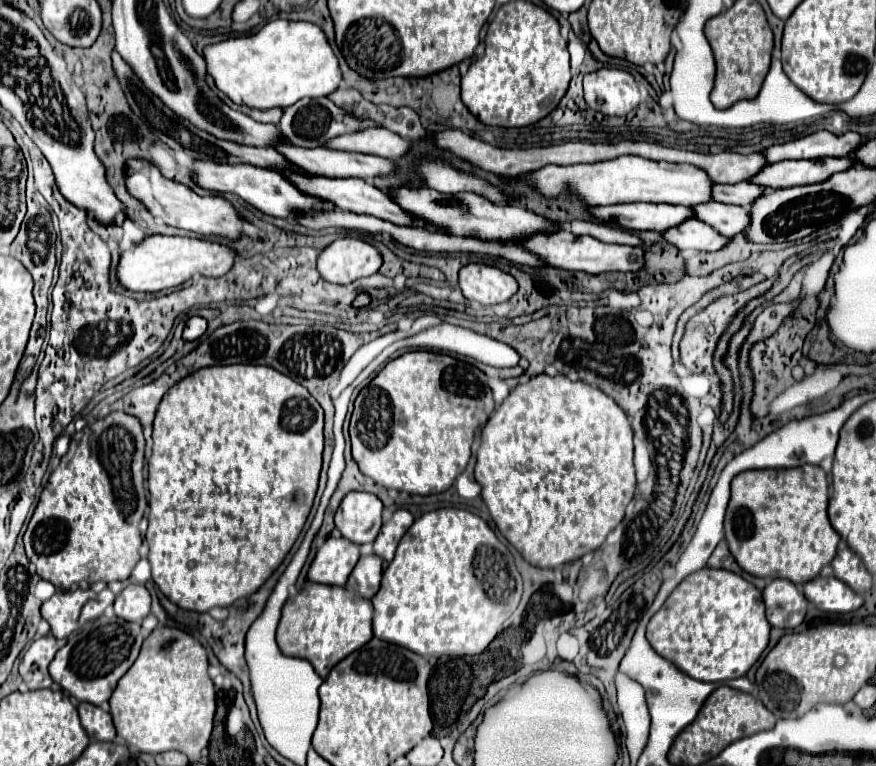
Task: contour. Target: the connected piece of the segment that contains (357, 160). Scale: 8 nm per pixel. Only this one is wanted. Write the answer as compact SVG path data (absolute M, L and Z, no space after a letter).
M276 141L272 145L280 155L284 155L284 159L308 173L322 173L326 177L376 177L376 175L394 175L396 173L396 165L390 159L382 159L378 155L364 155L364 153L348 153L348 151L336 151L336 149L328 149L328 147L314 147L314 149L304 149L304 147L296 147L290 145L288 141Z

